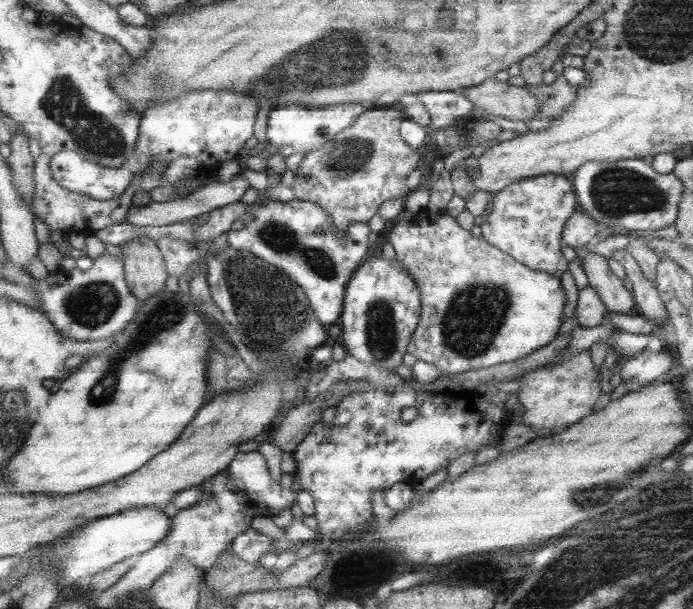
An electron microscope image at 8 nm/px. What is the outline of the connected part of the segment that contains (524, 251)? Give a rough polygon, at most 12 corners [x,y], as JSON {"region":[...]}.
{"region":[[564,175],[493,194],[481,238],[560,279],[576,212]]}

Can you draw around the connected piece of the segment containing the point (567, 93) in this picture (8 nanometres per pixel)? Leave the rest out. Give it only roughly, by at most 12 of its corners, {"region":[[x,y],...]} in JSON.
{"region":[[562,75],[552,84],[526,85],[538,112],[526,124],[532,131],[550,126],[577,94]]}

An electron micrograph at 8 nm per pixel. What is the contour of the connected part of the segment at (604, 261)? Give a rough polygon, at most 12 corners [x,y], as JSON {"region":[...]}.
{"region":[[575,249],[607,310],[635,314],[633,294],[608,259]]}

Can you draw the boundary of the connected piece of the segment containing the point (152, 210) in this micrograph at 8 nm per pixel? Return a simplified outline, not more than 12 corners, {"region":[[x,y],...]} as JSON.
{"region":[[241,175],[215,181],[171,202],[133,207],[127,222],[166,226],[239,202],[248,188]]}

